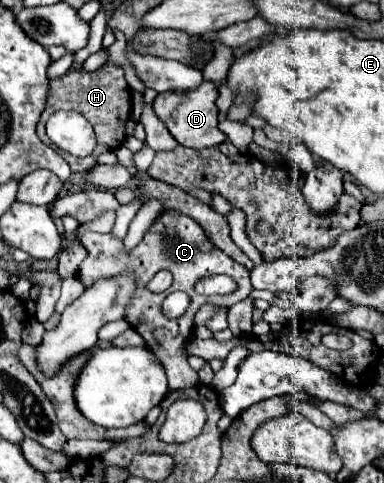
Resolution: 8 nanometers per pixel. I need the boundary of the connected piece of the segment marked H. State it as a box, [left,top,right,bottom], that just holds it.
[37,63,131,173]

